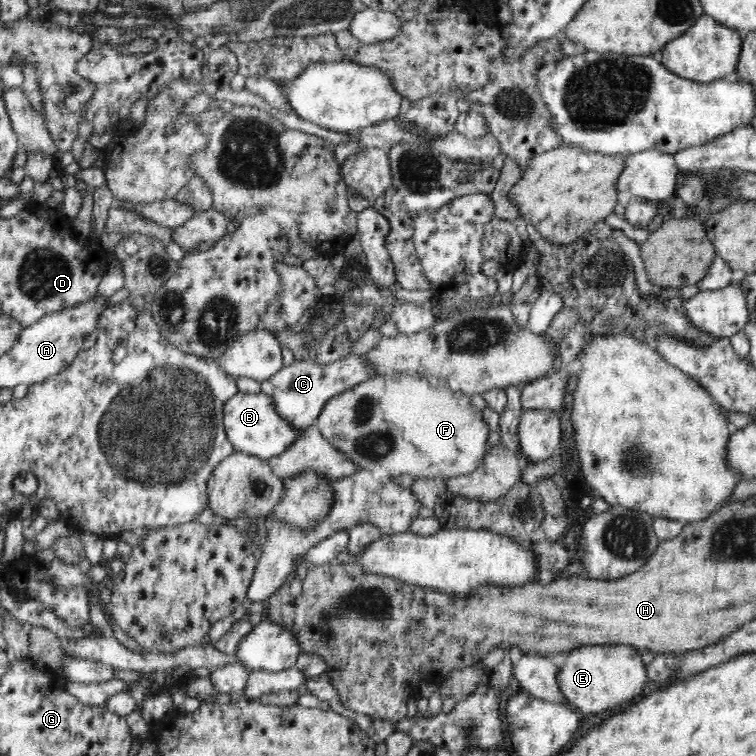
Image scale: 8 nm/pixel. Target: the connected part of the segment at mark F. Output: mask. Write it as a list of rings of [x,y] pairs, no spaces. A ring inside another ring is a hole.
[[[394,373],[387,377],[373,376],[332,396],[320,410],[316,425],[330,444],[356,461],[361,469],[392,478],[402,474],[410,474],[416,479],[469,474],[477,470],[490,448],[490,427],[486,426],[483,413],[474,406],[473,398],[453,391],[449,386],[438,386],[426,375]]]

